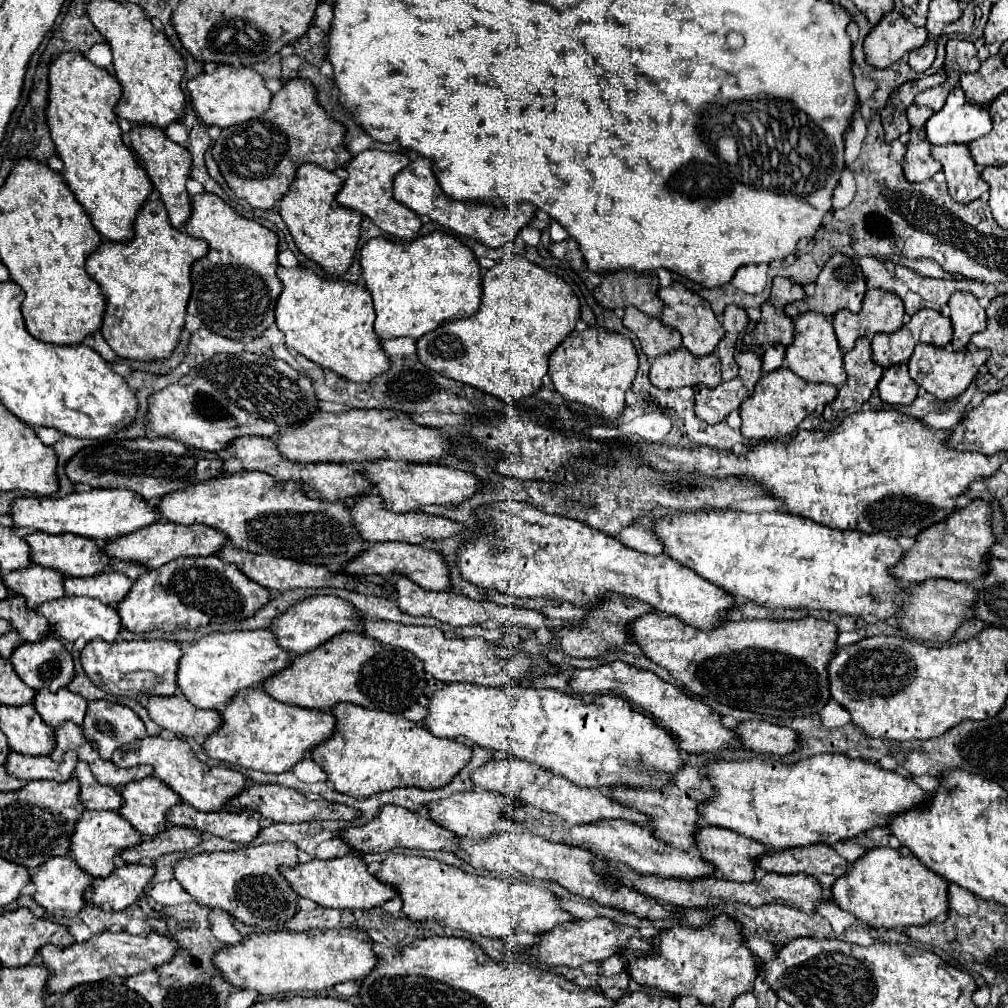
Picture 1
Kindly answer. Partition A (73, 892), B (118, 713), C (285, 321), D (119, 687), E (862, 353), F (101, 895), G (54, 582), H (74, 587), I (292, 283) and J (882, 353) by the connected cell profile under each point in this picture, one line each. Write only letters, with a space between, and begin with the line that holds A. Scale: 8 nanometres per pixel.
A
B
C I
D
E
F
G
H
J

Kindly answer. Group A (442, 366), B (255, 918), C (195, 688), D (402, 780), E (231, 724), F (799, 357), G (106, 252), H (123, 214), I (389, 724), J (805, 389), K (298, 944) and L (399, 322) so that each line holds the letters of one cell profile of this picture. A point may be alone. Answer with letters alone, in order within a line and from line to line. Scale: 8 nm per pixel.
A
B
C
D I
E
F
G
H
J
K
L

